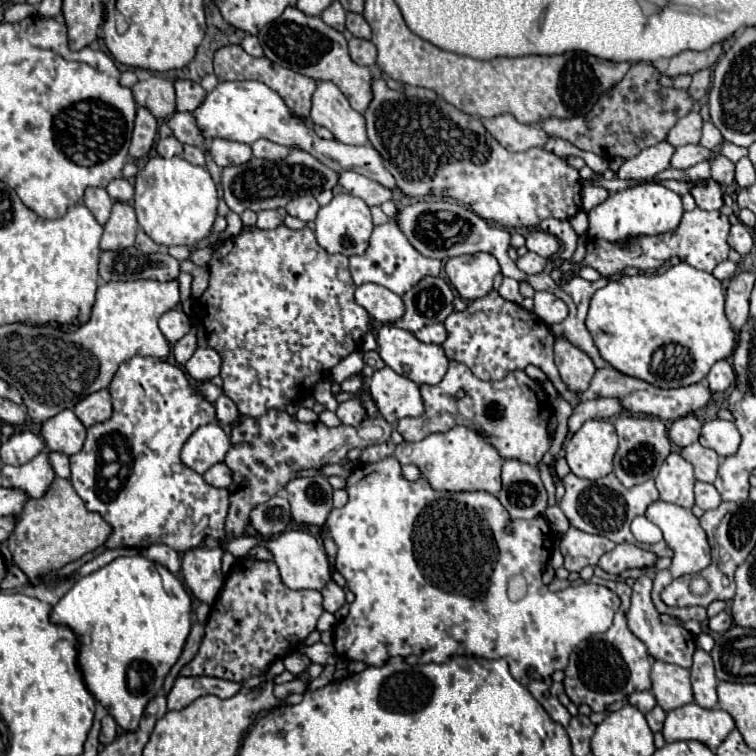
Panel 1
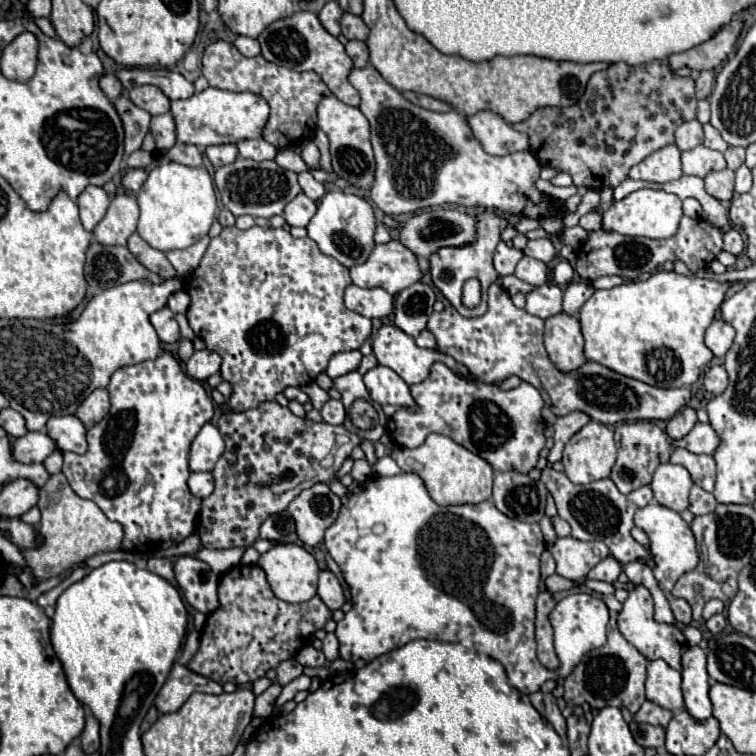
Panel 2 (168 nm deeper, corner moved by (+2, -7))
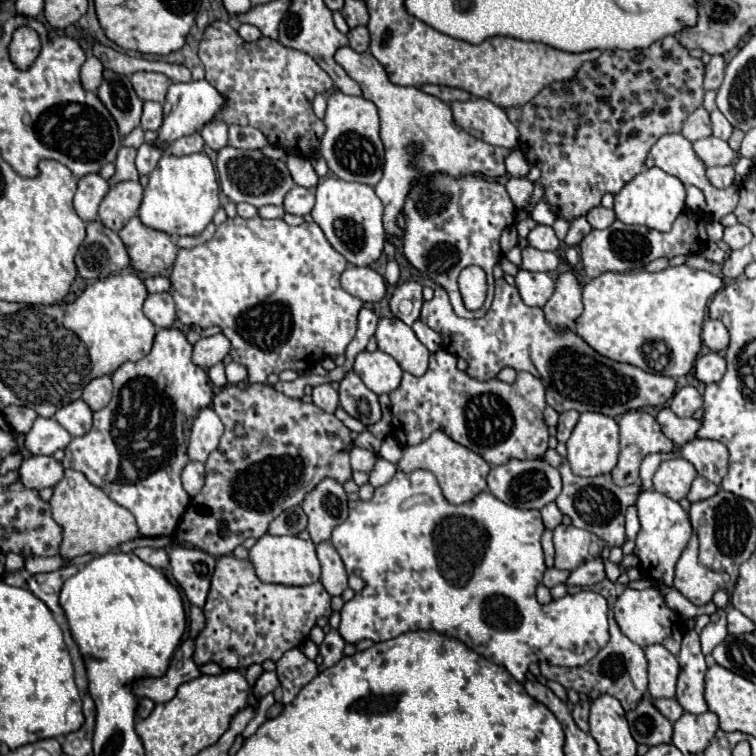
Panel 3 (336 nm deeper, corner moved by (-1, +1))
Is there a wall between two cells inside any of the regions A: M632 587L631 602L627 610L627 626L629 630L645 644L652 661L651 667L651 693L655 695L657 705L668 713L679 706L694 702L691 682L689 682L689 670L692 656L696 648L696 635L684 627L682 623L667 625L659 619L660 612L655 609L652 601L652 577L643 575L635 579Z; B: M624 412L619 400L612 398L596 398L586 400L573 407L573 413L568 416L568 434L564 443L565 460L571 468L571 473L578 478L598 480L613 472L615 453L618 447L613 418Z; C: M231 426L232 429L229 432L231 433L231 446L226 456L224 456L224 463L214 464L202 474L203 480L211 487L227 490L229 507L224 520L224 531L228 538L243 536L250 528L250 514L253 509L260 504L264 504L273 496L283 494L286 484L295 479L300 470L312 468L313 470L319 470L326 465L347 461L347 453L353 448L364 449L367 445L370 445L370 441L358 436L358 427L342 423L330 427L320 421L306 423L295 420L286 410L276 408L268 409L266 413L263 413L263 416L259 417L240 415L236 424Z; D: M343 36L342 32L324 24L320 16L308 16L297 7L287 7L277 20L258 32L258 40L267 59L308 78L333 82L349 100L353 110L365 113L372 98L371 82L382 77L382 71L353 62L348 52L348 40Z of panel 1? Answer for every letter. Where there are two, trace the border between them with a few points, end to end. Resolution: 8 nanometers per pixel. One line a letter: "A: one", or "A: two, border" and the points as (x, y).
A: two, border (653, 660), (661, 659), (669, 663), (676, 663), (685, 668)
B: two, border (612, 420), (587, 419), (566, 439)
C: two, border (224, 463), (231, 475), (230, 483), (225, 488)
D: one

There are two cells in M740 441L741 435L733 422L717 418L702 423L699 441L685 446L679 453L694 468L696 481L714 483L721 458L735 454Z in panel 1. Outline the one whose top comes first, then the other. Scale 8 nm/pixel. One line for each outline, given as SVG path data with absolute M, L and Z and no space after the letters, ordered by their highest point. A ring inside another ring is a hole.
M717 418L702 423L699 444L711 448L720 458L732 456L739 449L741 435L735 424L729 420Z
M694 442L680 449L679 453L692 465L696 481L714 483L717 478L721 458L715 450Z

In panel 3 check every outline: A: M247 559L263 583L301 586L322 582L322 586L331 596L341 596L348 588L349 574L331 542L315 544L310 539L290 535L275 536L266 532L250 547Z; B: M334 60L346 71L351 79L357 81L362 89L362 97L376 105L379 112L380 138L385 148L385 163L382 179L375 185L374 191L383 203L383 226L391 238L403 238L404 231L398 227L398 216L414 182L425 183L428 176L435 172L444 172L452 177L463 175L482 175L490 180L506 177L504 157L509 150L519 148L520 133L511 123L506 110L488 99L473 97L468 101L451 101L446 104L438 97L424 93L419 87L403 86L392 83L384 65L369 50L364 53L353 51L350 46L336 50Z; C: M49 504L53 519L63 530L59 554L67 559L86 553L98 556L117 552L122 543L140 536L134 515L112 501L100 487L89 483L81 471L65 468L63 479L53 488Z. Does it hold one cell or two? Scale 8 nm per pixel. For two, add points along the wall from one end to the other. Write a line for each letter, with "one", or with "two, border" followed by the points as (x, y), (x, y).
A: two, border (316, 544), (316, 557), (320, 565), (319, 581)
B: two, border (448, 104), (453, 120), (469, 134), (489, 144), (503, 146), (508, 150)
C: one

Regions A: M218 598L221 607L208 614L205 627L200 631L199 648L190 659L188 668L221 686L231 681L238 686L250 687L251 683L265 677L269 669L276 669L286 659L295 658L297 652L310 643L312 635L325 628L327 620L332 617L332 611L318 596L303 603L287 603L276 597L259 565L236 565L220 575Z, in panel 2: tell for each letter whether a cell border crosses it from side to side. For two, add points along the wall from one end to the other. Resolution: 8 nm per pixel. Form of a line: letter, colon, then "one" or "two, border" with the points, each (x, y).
A: one

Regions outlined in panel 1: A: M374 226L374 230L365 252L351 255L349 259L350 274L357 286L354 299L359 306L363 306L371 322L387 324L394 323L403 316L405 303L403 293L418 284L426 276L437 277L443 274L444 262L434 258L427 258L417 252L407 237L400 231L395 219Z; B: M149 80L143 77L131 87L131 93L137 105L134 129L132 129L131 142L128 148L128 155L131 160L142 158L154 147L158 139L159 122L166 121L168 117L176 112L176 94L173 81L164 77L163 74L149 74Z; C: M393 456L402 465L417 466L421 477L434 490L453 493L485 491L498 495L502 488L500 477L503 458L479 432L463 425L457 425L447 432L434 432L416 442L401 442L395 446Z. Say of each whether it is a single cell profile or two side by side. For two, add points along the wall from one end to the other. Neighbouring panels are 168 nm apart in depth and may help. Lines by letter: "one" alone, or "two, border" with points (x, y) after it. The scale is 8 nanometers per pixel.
A: two, border (357, 286), (366, 282), (378, 283), (388, 287), (401, 297)
B: two, border (138, 105), (143, 105), (159, 121)
C: one

